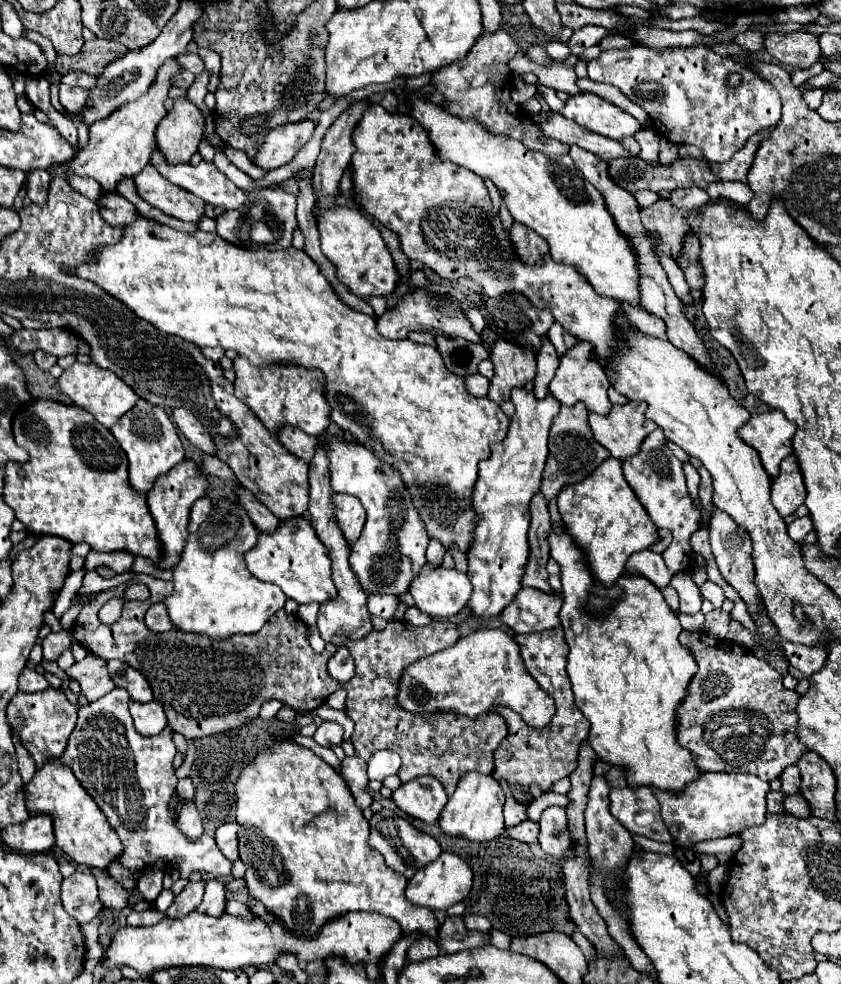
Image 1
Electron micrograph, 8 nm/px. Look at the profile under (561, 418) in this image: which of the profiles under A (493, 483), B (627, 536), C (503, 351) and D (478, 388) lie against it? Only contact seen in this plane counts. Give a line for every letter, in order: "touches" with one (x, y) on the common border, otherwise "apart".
A: touches (548, 447)
B: touches (583, 478)
C: apart
D: apart

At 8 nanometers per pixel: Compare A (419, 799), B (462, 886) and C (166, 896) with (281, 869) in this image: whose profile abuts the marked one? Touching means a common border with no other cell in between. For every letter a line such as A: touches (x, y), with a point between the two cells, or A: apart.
A: apart
B: touches (414, 903)
C: apart

